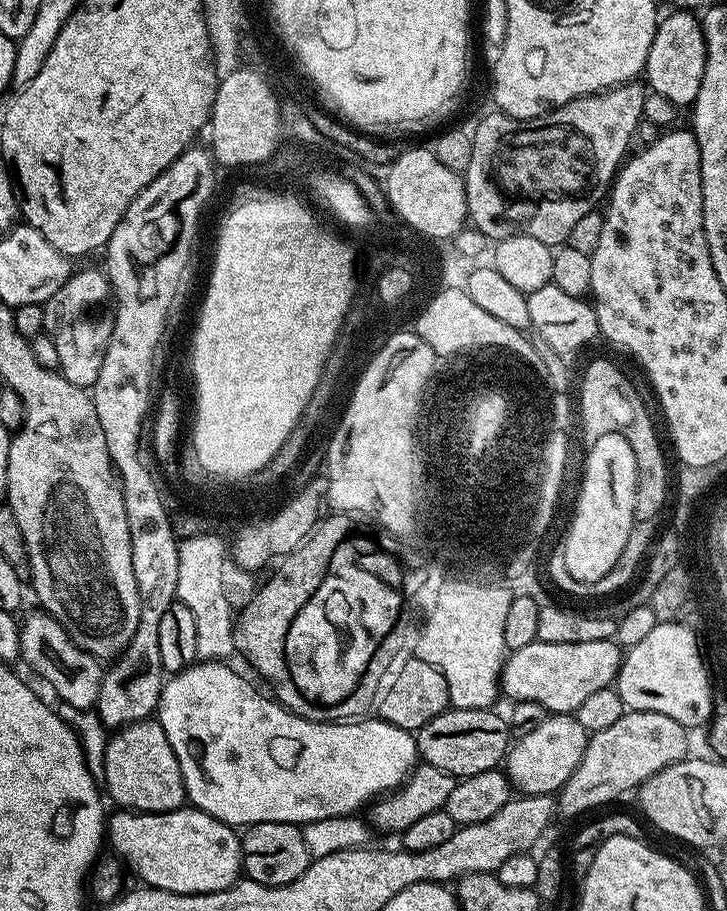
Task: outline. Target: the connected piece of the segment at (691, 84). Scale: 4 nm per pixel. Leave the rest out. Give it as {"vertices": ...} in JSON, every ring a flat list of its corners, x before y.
{"vertices":[[672,10,656,26,654,42,650,46,648,61,645,62,643,70,643,75,648,76,647,87,662,94,662,98,670,98,670,102,674,102,677,109,684,110,695,104,705,70,706,42,700,16,692,10]]}

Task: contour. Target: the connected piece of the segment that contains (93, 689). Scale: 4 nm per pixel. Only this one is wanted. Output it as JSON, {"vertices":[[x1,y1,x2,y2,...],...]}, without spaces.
{"vertices":[[35,610,20,625,20,660,28,663,54,691,63,703,79,708,95,709,96,699,102,690,105,665,82,650,72,639,68,629,60,625,49,612]]}

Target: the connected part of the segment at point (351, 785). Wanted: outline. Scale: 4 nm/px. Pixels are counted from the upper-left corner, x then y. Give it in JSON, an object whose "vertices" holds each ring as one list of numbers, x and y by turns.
{"vertices":[[200,660,197,663,191,664,188,668,183,668,180,672,169,675,164,682,164,689,160,695,160,706,158,709,158,719,162,730,166,730,166,738,170,738,170,746,174,750,174,754,178,758,178,766,182,770,182,778,184,779,184,791,186,793,187,799,190,801,191,807,201,808,206,814,210,814,214,818,218,818,223,824,231,824,233,826,251,826,253,824,261,824,262,822,282,822,283,824,295,824,297,826,303,826,309,824,310,822,318,822,322,818,334,818,335,816,350,816,359,813,359,808,363,806,371,805,373,801,377,798,384,796,385,794,391,793,392,789,399,788,409,776,412,775,417,763,418,763,418,753,416,750,416,737,411,732,402,730,398,726,393,724,388,724,386,721,373,718,373,720,368,720,369,718,357,718,347,722,321,722,318,720,307,720,305,716,298,716,288,711,283,704,277,702,271,695,259,692,250,681,244,676,239,676,232,668,227,668,229,665,227,663,218,660]]}

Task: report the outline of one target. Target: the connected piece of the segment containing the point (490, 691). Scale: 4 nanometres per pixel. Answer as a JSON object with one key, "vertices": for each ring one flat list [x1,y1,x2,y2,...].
{"vertices":[[458,579,440,592,434,613,428,614,426,628,419,633,416,656,444,675,451,707,491,709,496,695,501,695,500,669,506,659,502,630,512,598,509,589]]}

